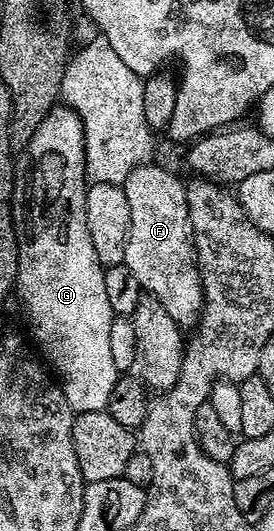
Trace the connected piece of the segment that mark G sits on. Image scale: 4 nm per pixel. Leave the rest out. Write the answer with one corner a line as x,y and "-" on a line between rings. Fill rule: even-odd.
31,174
33,184
33,199
29,202
29,235
17,239
17,292
21,294
20,305
31,316
31,325
35,327
36,339
43,343
47,356
53,360
55,368
53,374
65,393
65,399
74,415
83,412
95,412
104,410
111,400
111,392
115,388
119,373
111,358
111,324
115,317
111,303
107,296
104,274
106,267
102,266
99,256
95,256
95,244
91,244
91,232
87,232
87,179
85,174

